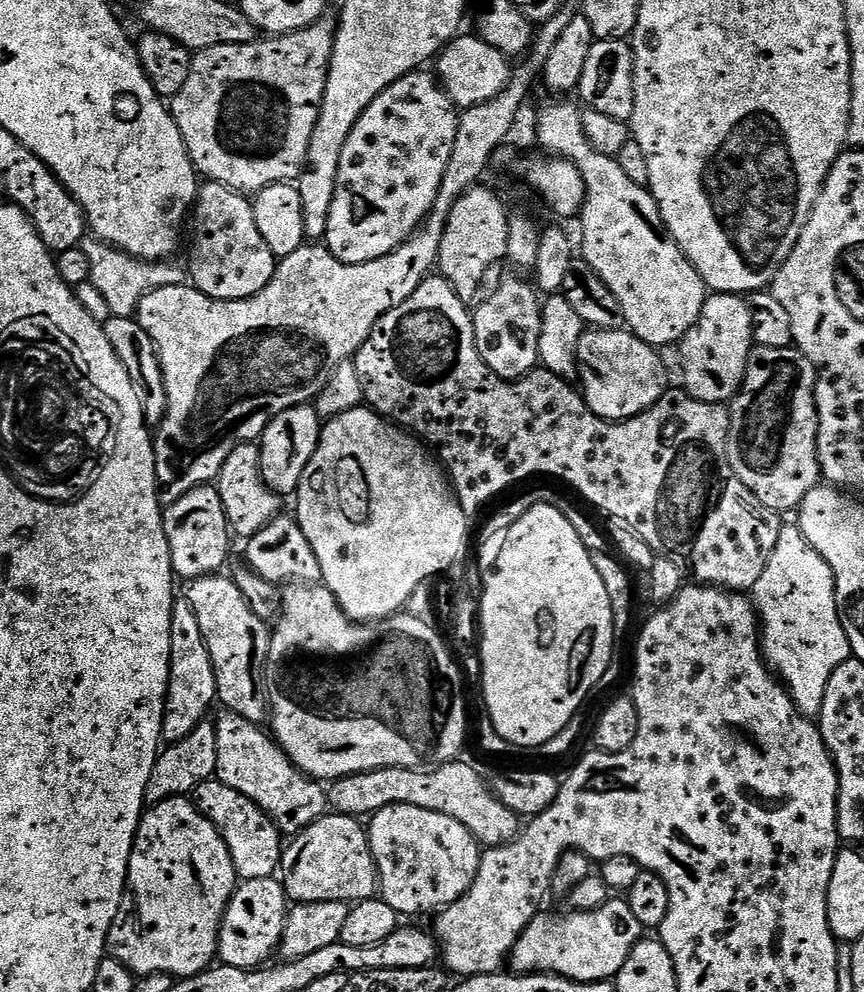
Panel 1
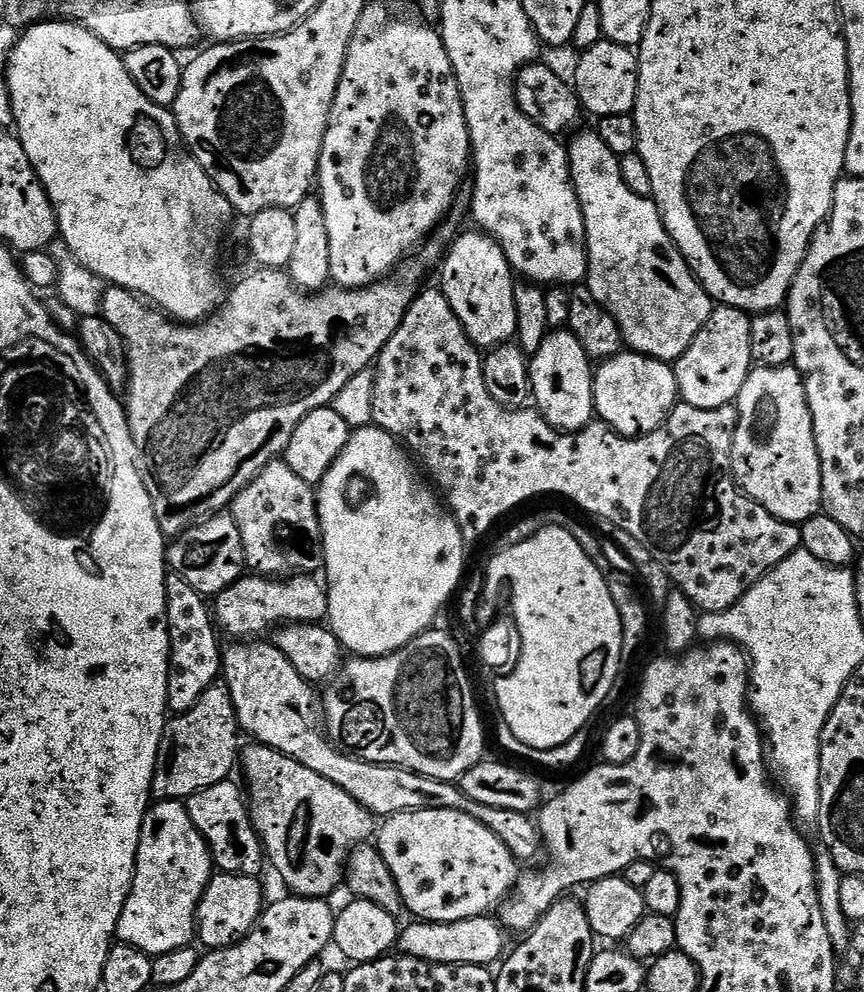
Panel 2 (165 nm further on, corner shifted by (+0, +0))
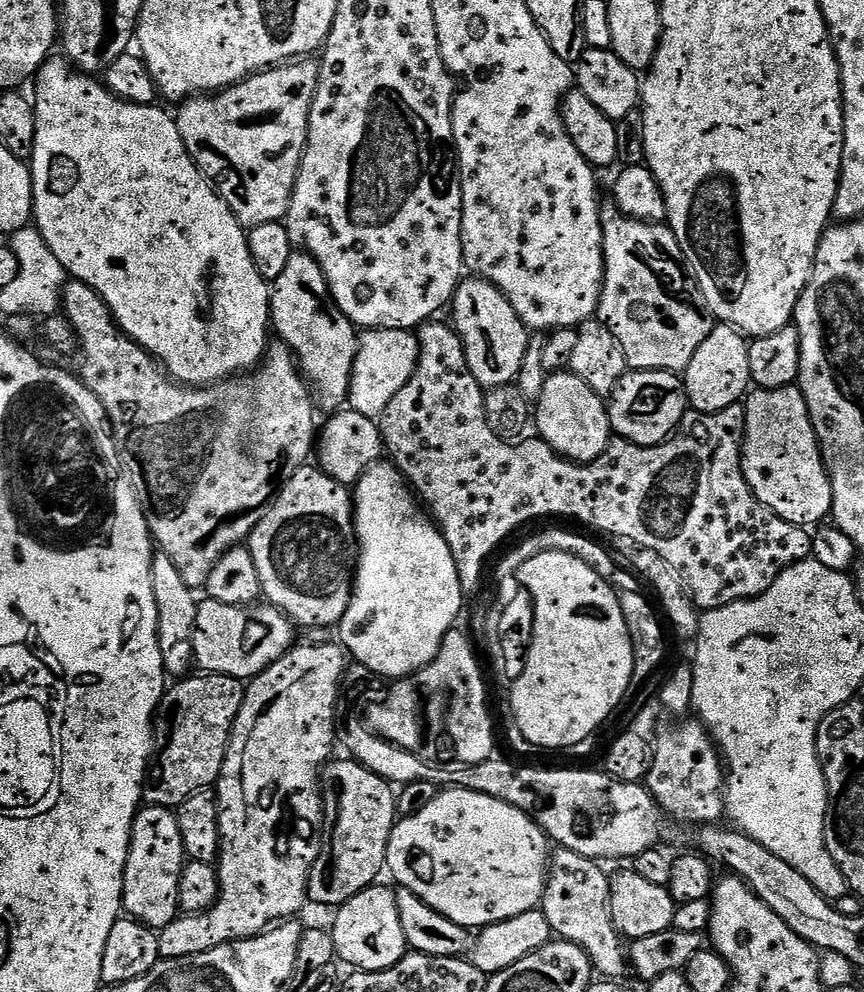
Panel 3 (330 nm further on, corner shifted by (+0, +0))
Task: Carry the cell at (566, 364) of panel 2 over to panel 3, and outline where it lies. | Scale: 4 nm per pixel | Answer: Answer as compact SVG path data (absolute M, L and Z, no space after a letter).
M570 370L549 375L535 409L534 419L539 439L545 440L565 460L574 460L578 464L589 464L597 460L608 451L614 439L605 397L590 390L590 386L586 386L586 382L582 382L582 378Z

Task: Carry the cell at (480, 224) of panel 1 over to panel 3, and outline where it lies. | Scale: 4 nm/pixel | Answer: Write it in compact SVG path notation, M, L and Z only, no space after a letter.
M464 278L456 288L450 308L456 311L454 328L464 344L466 362L480 387L487 390L515 385L526 358L530 329L518 318L514 306L510 306L508 299L489 280Z

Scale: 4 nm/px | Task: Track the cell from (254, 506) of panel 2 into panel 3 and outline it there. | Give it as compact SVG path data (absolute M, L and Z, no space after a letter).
M319 467L299 468L261 515L260 524L250 537L250 551L254 566L258 566L263 597L268 598L267 603L271 607L279 608L301 629L339 625L352 601L354 569L358 559L353 493Z

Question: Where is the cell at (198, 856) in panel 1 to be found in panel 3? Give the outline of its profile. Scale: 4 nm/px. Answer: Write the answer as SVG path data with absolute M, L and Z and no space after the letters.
M155 806L141 807L132 823L132 841L124 871L123 911L153 930L172 923L180 912L180 875L185 863L186 853L176 812Z

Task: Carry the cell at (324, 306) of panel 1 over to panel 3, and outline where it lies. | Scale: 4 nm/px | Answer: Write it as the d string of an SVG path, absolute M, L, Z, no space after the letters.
M69 279L64 286L64 299L62 301L63 315L68 317L68 321L74 326L74 330L80 339L80 349L84 361L78 367L78 375L84 381L93 394L102 402L102 406L108 411L109 422L115 433L116 442L123 455L123 463L126 465L128 480L131 481L132 489L136 492L138 508L141 508L142 518L148 524L148 531L152 534L155 547L159 551L166 553L170 562L178 566L178 574L182 574L182 582L190 586L193 590L200 590L207 585L210 574L214 566L232 548L241 547L251 537L260 524L261 513L269 507L270 501L279 493L291 476L299 468L305 467L309 463L308 455L313 455L314 441L318 436L318 424L316 428L315 420L318 417L318 408L314 403L313 393L310 385L304 379L298 361L292 354L292 349L283 342L276 342L269 347L262 363L255 369L249 380L240 381L240 378L231 382L221 382L211 390L204 388L194 388L176 383L171 379L163 367L147 352L141 344L135 344L124 331L121 330L116 319L112 316L112 311L106 306L106 302L90 286L86 286L80 280Z

